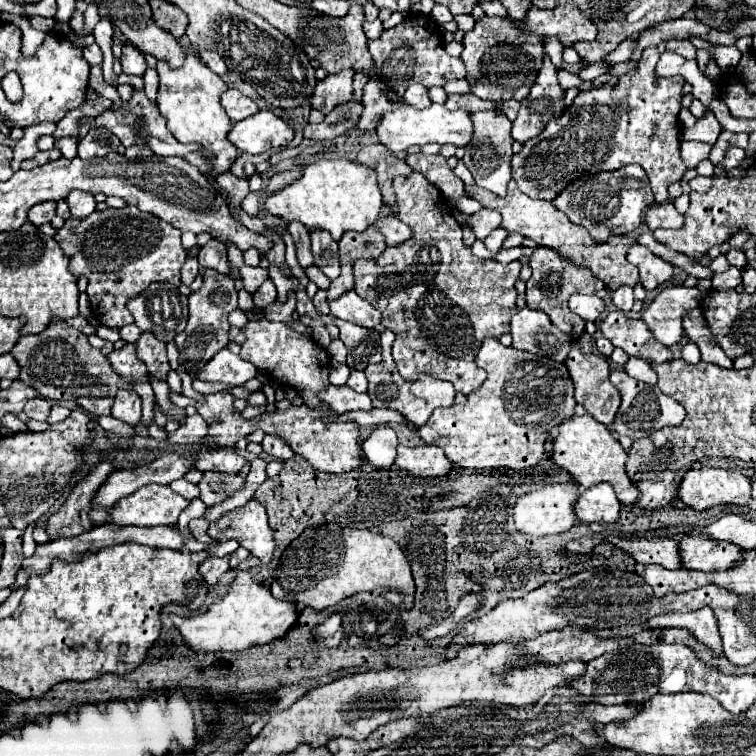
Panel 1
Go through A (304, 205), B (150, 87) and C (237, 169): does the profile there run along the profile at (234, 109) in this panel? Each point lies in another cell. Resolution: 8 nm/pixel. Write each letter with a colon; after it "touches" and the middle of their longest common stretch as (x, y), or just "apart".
A: apart
B: apart
C: apart

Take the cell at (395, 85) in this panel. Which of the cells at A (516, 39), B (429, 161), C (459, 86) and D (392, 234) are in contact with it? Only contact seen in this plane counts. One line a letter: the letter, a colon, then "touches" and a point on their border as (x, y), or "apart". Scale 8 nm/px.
A: touches (464, 66)
B: apart
C: touches (453, 78)
D: apart

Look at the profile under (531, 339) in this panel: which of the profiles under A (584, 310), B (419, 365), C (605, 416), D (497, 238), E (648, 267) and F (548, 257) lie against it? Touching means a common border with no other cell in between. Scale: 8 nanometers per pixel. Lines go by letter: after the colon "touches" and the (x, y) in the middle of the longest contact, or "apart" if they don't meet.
A: apart
B: touches (510, 320)
C: touches (568, 352)
D: apart
E: apart
F: touches (550, 321)

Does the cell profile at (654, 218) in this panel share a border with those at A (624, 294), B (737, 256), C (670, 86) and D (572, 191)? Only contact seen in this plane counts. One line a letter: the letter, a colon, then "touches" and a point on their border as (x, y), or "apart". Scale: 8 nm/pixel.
A: apart
B: apart
C: touches (661, 203)
D: touches (646, 212)

